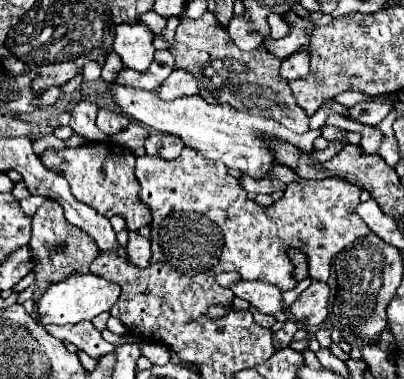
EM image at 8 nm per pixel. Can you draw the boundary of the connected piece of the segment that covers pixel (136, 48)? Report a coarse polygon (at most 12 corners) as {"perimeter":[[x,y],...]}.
{"perimeter":[[116,26],[112,50],[126,68],[146,72],[154,62],[154,32]]}

